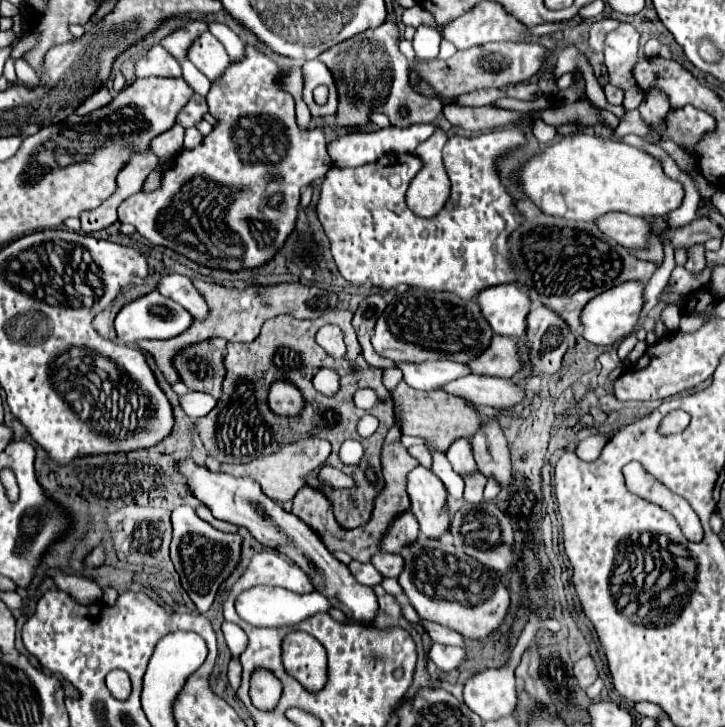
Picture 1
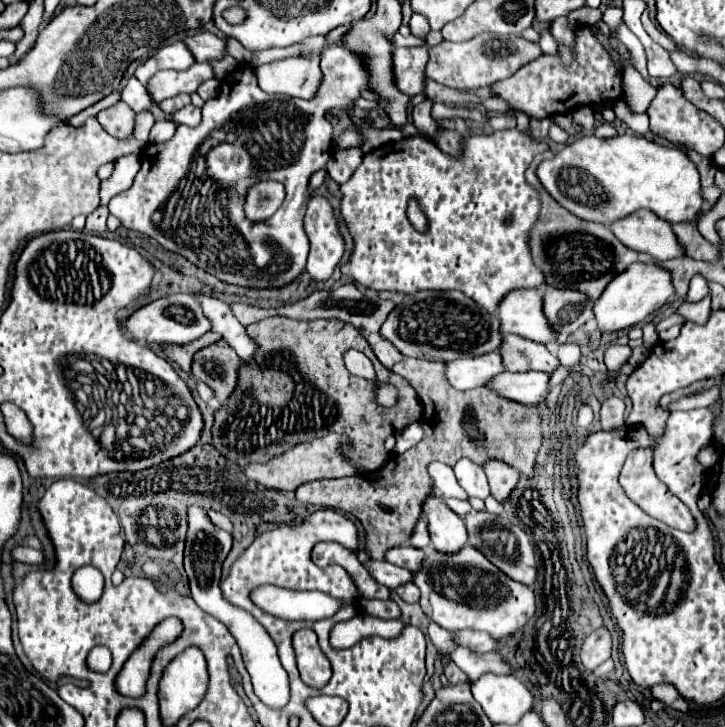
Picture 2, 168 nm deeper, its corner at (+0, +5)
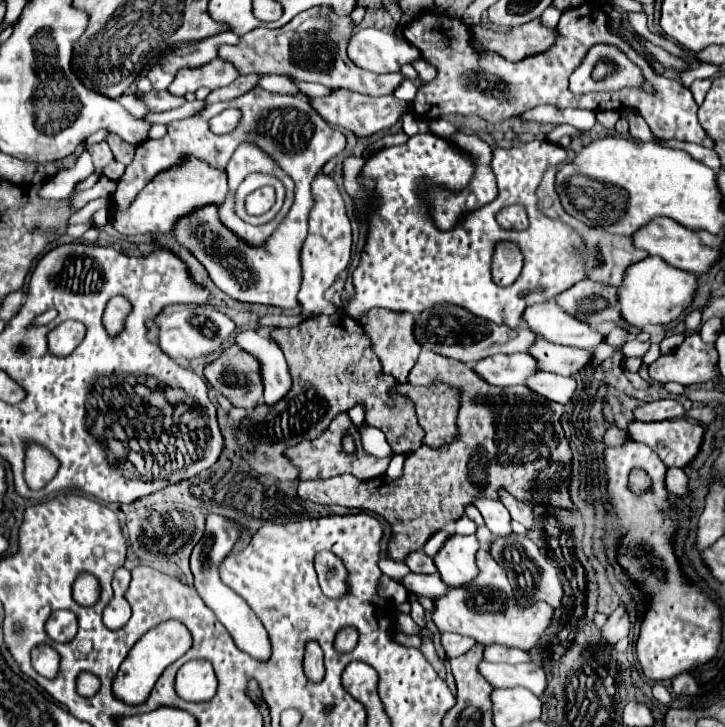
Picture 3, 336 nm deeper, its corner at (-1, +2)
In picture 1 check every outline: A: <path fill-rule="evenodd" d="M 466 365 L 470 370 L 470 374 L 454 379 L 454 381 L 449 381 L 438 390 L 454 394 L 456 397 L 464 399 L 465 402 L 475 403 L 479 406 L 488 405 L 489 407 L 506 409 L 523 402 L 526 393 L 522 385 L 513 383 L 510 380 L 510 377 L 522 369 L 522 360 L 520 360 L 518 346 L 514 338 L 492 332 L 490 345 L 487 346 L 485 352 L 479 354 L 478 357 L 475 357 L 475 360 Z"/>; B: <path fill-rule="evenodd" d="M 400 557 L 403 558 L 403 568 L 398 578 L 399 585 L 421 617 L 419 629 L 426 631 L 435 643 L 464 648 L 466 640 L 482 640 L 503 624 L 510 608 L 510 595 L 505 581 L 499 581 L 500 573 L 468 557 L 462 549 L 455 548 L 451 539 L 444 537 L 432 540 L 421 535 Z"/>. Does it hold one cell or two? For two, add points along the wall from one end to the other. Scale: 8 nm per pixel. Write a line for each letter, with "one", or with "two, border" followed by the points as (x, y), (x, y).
A: two, border (470, 374), (477, 373), (509, 378)
B: two, border (421, 619), (424, 618), (447, 626), (459, 632), (466, 639)

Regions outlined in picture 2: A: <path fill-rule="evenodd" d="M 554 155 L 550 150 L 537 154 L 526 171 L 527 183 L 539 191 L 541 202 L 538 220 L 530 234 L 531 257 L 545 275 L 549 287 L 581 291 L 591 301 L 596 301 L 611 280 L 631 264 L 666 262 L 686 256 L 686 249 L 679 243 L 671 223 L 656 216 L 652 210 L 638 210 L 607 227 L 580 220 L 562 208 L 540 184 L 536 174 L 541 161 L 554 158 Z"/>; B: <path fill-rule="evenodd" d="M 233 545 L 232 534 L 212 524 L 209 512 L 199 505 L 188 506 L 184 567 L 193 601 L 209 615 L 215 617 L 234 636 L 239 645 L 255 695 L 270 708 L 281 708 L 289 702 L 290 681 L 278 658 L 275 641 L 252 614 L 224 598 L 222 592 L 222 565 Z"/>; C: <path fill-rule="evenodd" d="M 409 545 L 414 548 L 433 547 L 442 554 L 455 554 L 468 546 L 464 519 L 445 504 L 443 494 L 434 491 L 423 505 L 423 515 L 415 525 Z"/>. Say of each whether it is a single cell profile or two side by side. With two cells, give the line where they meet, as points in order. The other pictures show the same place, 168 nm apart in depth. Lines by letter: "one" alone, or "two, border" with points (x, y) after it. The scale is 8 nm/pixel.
A: two, border (607, 227), (625, 246), (636, 251), (645, 252), (657, 261)
B: one
C: two, border (422, 517), (427, 522), (431, 545)

